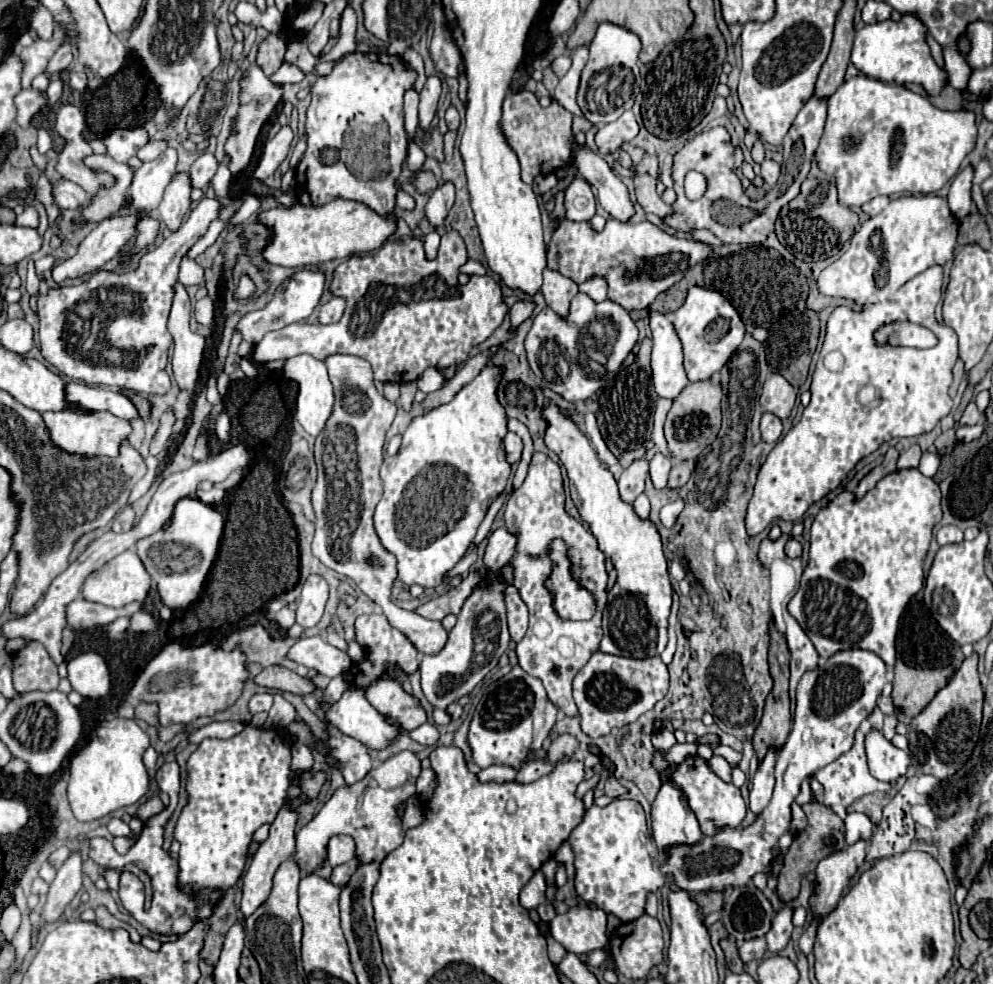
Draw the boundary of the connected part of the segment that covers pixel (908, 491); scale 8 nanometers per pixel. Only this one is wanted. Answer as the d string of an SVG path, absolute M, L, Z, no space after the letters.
M917 468L887 474L863 498L843 490L821 508L811 526L811 552L801 576L803 586L799 586L797 594L789 602L791 616L801 624L821 658L827 660L835 652L847 648L863 648L875 652L885 664L895 664L899 616L907 602L923 588L923 558L929 550L933 526L941 520L941 514L939 486Z

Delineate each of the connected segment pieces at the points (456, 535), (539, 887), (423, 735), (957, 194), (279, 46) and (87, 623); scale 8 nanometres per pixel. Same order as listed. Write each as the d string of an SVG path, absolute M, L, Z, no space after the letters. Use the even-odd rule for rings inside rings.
M487 366L475 380L463 386L461 392L449 404L443 404L431 412L413 418L413 422L403 434L399 452L395 456L387 456L381 466L381 480L383 480L385 494L375 508L375 532L383 548L395 554L397 574L405 586L413 586L413 584L419 584L423 588L439 586L443 582L443 576L465 556L491 502L505 490L507 478L511 474L511 466L507 464L503 452L503 438L507 434L507 416L499 400L495 400L501 374L503 368ZM459 472L467 474L465 494L469 498L463 516L455 522L453 520L445 522L445 512L453 512L453 484L457 484ZM435 532L443 532L443 534L439 534L427 546L417 548L417 536L435 536Z
M535 872L535 876L521 890L521 896L519 896L521 906L529 910L529 908L537 908L539 904L543 904L545 902L545 888L547 888L547 884L545 884L543 872Z
M423 724L423 726L419 726L419 728L415 728L413 732L405 732L403 728L399 728L399 732L401 734L407 734L407 736L411 736L413 740L417 740L419 744L423 744L423 746L435 746L437 744L437 738L439 738L439 732L437 730L433 730L431 728L433 724Z
M965 166L951 182L947 202L951 208L951 214L955 218L965 218L973 210L973 200L971 200L971 182L973 182L973 166Z
M269 34L263 42L259 42L259 48L257 48L257 60L259 60L259 66L261 70L271 76L279 70L279 66L283 64L283 56L285 56L285 42L277 36L277 34Z
M77 598L73 604L67 606L67 626L73 632L81 632L93 626L103 626L113 622L119 616L127 616L129 610L121 608L107 608L103 604L95 604L95 602L87 602L85 598Z

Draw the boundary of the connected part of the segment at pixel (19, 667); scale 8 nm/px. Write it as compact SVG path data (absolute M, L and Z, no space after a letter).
M27 642L17 654L11 656L13 688L23 694L31 690L49 692L59 684L57 666L39 642Z

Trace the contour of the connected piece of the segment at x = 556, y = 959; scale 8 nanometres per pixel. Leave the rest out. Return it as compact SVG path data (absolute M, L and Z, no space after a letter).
M547 936L547 944L549 944L549 960L551 960L553 964L559 964L559 962L565 958L567 950L565 950L557 940L553 940L551 936Z

